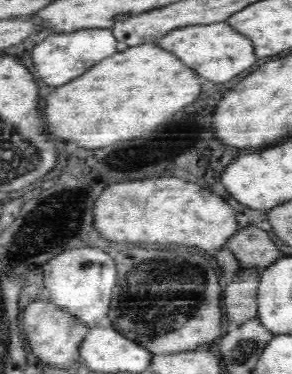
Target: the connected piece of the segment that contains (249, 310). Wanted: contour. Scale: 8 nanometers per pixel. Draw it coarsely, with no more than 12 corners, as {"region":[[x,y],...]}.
{"region":[[241,265],[222,309],[243,323],[258,315],[261,267]]}

